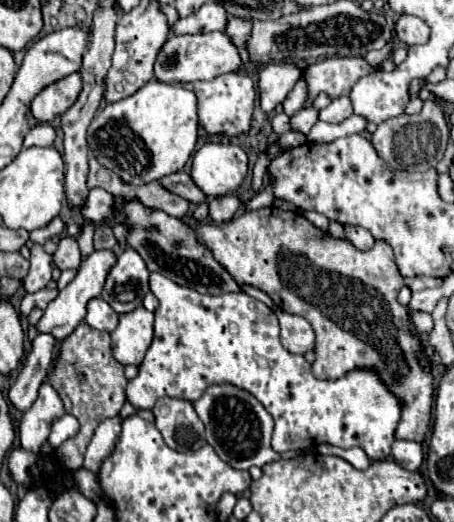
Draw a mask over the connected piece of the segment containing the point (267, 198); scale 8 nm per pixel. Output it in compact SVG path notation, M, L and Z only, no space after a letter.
M270 177L270 183L252 199L246 199L242 205L246 211L252 211L252 209L260 209L260 207L270 207L272 203L276 201L276 195L274 195L274 177Z

